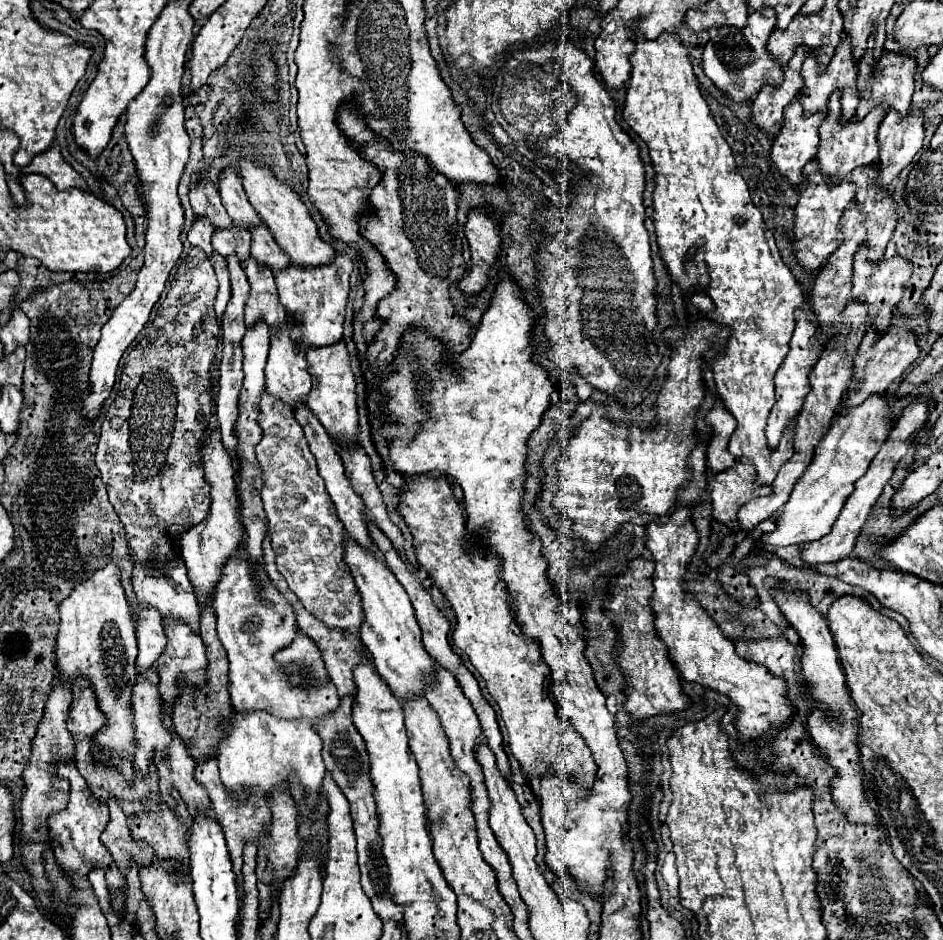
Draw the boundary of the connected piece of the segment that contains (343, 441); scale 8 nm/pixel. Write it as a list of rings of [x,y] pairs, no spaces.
[[[341,340],[335,346],[325,346],[317,350],[307,350],[307,370],[311,374],[311,392],[307,398],[309,410],[325,426],[327,434],[341,446],[351,446],[357,440],[357,396],[355,396],[355,376],[349,364],[349,352]]]

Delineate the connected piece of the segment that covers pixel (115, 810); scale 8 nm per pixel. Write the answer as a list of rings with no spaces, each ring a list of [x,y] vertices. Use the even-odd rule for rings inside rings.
[[[113,798],[107,806],[111,812],[111,818],[109,818],[109,826],[105,826],[101,834],[101,842],[111,852],[117,868],[125,876],[129,872],[131,860],[149,862],[153,858],[153,848],[145,846],[143,842],[131,836],[131,830],[127,826],[127,816],[119,808],[119,804],[113,802]]]

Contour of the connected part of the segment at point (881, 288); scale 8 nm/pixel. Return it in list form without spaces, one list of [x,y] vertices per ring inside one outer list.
[[[859,248],[857,254],[855,254],[855,262],[853,262],[853,290],[849,294],[849,300],[855,300],[855,302],[861,302],[861,304],[867,304],[869,308],[869,320],[867,320],[867,328],[873,328],[877,334],[883,334],[889,324],[891,324],[891,318],[893,318],[893,308],[895,304],[899,302],[899,298],[903,296],[903,284],[909,280],[911,272],[913,272],[913,266],[903,260],[901,256],[893,256],[885,262],[877,262],[877,264],[871,264],[867,260],[867,248]]]

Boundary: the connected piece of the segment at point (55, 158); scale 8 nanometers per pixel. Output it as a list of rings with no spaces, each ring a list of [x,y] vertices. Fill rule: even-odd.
[[[51,144],[45,152],[37,154],[29,166],[21,168],[21,172],[23,174],[33,174],[33,172],[43,174],[57,186],[57,190],[65,190],[65,188],[87,190],[85,180],[61,158],[57,144]]]

